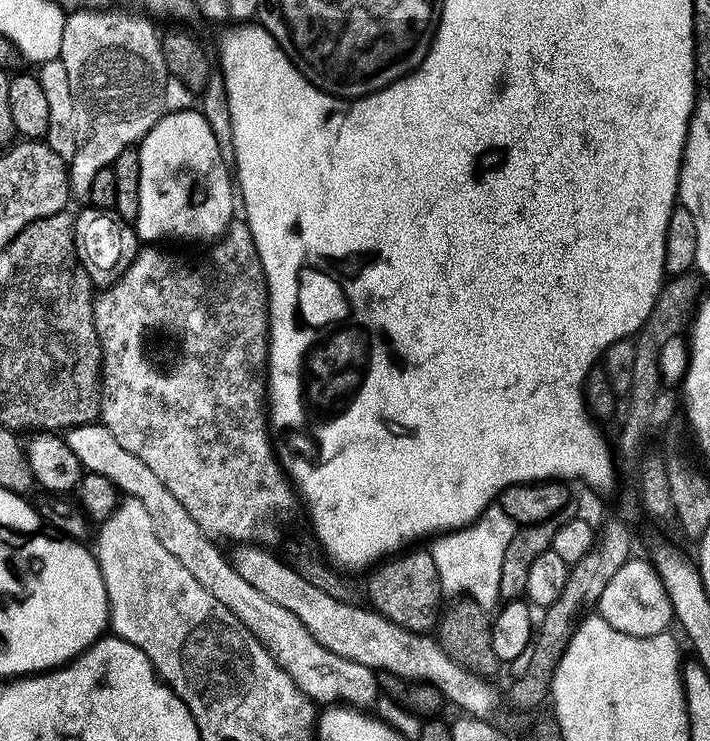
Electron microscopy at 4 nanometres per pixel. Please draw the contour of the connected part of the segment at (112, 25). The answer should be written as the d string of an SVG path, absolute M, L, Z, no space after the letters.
M71 12L64 17L64 29L62 30L62 50L59 59L66 66L66 75L70 77L70 94L74 98L74 110L76 111L76 153L74 158L68 164L68 187L73 197L87 198L90 194L90 186L94 179L94 174L103 167L111 166L122 154L122 150L139 145L152 127L157 124L165 114L164 95L166 94L166 82L169 80L166 62L162 58L162 46L160 45L162 36L151 19L147 15L139 14L135 16L132 12Z

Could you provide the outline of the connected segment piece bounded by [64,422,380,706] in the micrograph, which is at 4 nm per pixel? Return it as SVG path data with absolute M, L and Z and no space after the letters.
M103 423L81 424L69 429L64 437L67 446L87 471L110 478L123 495L142 502L150 522L153 523L158 542L182 563L182 566L201 583L204 590L209 591L258 638L260 644L264 645L275 661L290 674L295 685L313 703L330 706L335 702L352 704L356 702L354 700L372 702L377 699L380 691L375 671L324 648L314 640L306 626L292 612L268 600L262 592L248 584L235 570L231 561L224 558L215 545L217 543L211 537L207 537L194 522L194 518L190 517L182 502L166 489L140 458L123 449Z

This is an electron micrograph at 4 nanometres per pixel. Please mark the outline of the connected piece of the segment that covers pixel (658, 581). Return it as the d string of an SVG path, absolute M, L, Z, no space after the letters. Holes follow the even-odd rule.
M628 559L617 574L602 590L601 598L594 605L598 615L614 630L625 632L628 636L651 636L669 631L668 623L673 623L672 603L662 586L662 578L647 559ZM652 603L652 608L648 605Z

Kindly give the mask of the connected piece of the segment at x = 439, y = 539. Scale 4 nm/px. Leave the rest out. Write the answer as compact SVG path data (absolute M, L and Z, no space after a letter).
M489 506L473 524L437 535L431 541L430 551L438 570L441 593L448 598L473 600L485 610L495 609L501 603L498 578L502 576L502 557L517 527L506 510L499 506Z

